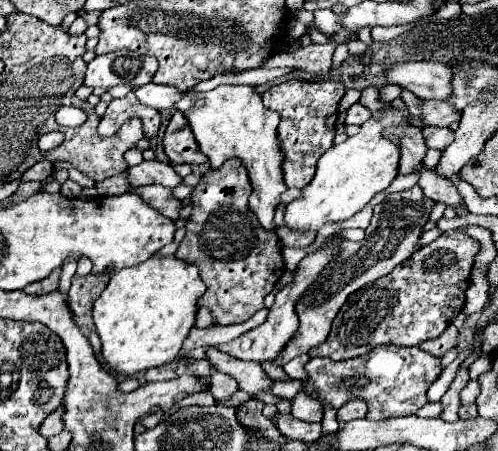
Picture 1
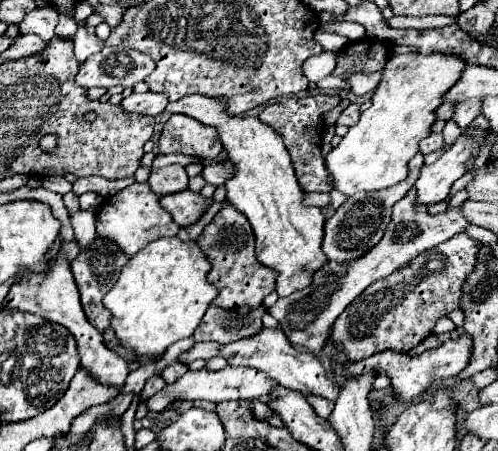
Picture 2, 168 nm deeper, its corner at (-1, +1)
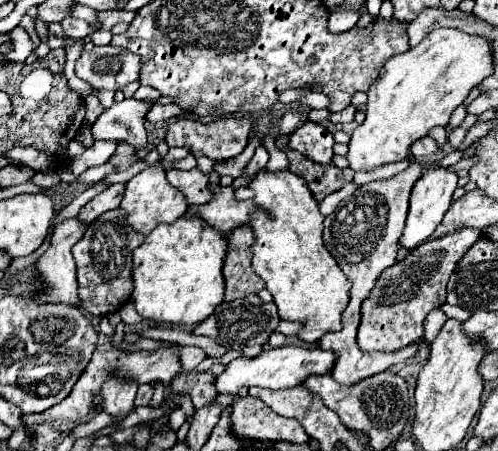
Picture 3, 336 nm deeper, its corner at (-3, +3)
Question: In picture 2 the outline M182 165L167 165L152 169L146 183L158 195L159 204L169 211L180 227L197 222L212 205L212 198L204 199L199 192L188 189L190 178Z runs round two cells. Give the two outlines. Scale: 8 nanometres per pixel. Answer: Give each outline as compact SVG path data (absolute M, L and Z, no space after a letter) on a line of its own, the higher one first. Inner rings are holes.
M167 165L161 169L152 169L146 183L158 196L176 194L188 188L190 178L182 165Z
M184 189L176 194L158 196L159 204L169 211L180 227L189 227L197 222L212 205L212 198L204 199L199 192Z

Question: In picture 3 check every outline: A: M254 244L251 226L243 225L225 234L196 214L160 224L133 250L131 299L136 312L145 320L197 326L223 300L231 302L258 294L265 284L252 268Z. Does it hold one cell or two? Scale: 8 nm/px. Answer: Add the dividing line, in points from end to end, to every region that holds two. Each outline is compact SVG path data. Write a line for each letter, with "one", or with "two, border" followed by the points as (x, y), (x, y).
A: two, border (226, 234), (227, 250), (221, 270), (224, 282), (224, 299)

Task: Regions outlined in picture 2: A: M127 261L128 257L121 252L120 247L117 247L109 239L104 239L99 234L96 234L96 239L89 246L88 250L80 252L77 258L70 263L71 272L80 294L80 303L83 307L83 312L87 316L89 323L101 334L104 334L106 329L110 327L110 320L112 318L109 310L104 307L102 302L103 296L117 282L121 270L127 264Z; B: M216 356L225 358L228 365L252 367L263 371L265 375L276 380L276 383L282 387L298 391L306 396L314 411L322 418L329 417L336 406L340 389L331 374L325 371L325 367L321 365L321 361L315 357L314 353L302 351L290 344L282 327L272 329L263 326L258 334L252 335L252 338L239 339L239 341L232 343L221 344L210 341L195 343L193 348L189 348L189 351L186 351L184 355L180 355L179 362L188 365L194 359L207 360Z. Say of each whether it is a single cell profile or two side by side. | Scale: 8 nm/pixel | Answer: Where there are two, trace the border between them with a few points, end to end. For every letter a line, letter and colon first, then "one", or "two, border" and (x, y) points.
A: one
B: two, border (305, 395), (313, 392), (335, 402)

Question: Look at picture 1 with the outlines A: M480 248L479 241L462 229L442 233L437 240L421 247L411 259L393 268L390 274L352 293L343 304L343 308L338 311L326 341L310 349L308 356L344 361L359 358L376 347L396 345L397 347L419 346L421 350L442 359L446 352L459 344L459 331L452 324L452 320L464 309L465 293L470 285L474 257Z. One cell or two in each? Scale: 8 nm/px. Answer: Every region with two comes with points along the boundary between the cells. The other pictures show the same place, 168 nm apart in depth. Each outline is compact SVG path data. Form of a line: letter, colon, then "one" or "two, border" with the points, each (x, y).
A: two, border (451, 324), (436, 337), (426, 339), (419, 345)

